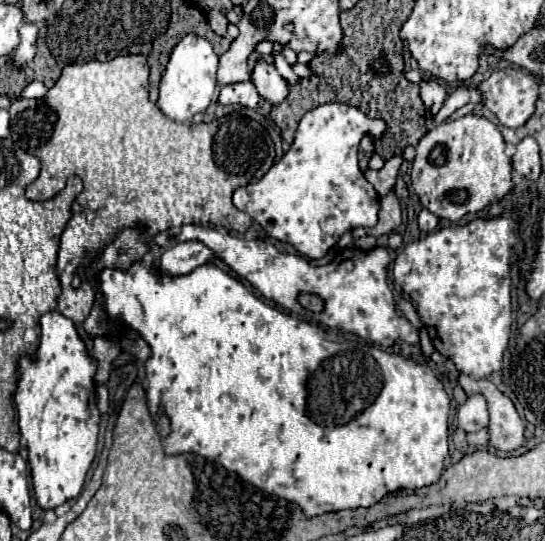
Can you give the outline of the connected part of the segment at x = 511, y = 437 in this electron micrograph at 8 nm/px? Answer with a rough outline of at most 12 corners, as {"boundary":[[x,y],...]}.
{"boundary":[[460,375],[466,395],[484,393],[490,445],[514,451],[524,443],[524,421],[514,403],[488,379]]}

